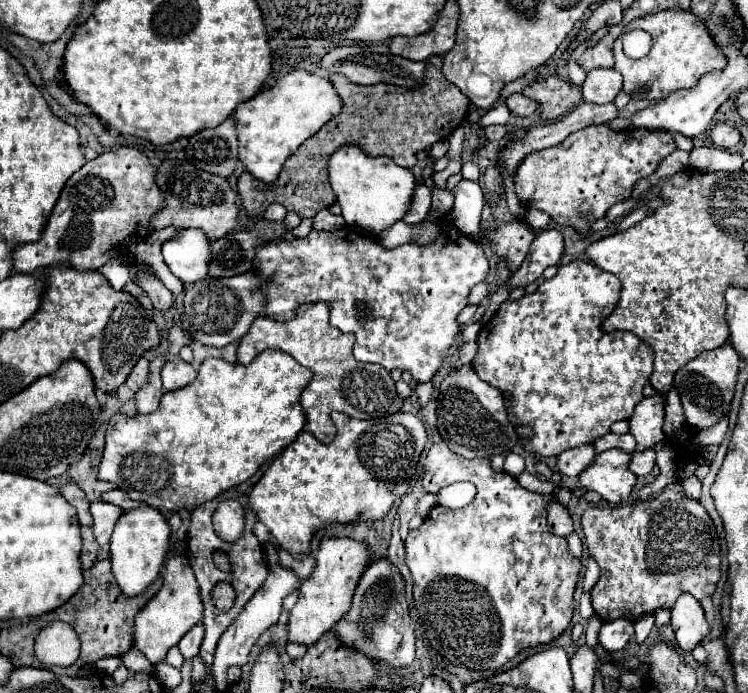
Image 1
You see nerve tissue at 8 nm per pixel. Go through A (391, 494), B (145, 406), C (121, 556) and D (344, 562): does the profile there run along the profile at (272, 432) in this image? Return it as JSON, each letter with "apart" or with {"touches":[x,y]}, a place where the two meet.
{"A":{"touches":[288,444]},"B":{"touches":[154,410]},"C":{"touches":[155,508]},"D":"apart"}

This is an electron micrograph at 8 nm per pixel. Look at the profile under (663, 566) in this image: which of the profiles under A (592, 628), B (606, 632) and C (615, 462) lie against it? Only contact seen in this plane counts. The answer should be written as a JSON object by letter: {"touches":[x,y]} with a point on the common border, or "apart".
{"A":{"touches":[598,617]},"B":{"touches":[619,618]},"C":{"touches":[615,505]}}

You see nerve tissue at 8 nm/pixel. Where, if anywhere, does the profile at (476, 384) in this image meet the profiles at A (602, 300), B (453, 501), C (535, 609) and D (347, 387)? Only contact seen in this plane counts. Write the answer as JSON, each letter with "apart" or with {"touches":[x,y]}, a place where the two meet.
{"A":{"touches":[485,380]},"B":"apart","C":{"touches":[460,454]},"D":"apart"}

